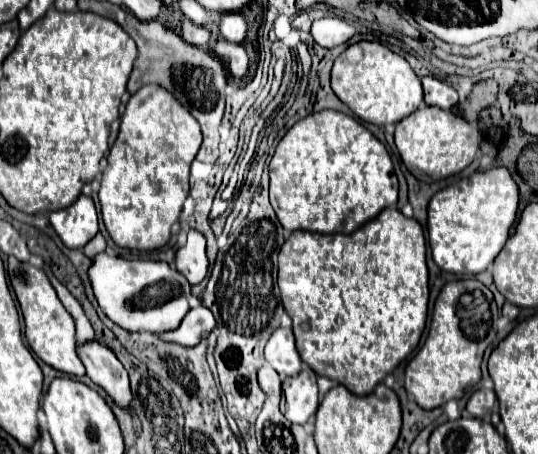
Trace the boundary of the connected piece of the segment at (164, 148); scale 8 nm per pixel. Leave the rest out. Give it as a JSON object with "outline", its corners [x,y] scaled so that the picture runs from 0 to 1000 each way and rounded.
{"outline":[[[283,183],[242,214],[182,421],[193,496],[219,544],[279,553],[312,535],[320,496],[331,487],[338,447],[349,434],[353,359],[372,319],[368,267],[316,200]]]}

